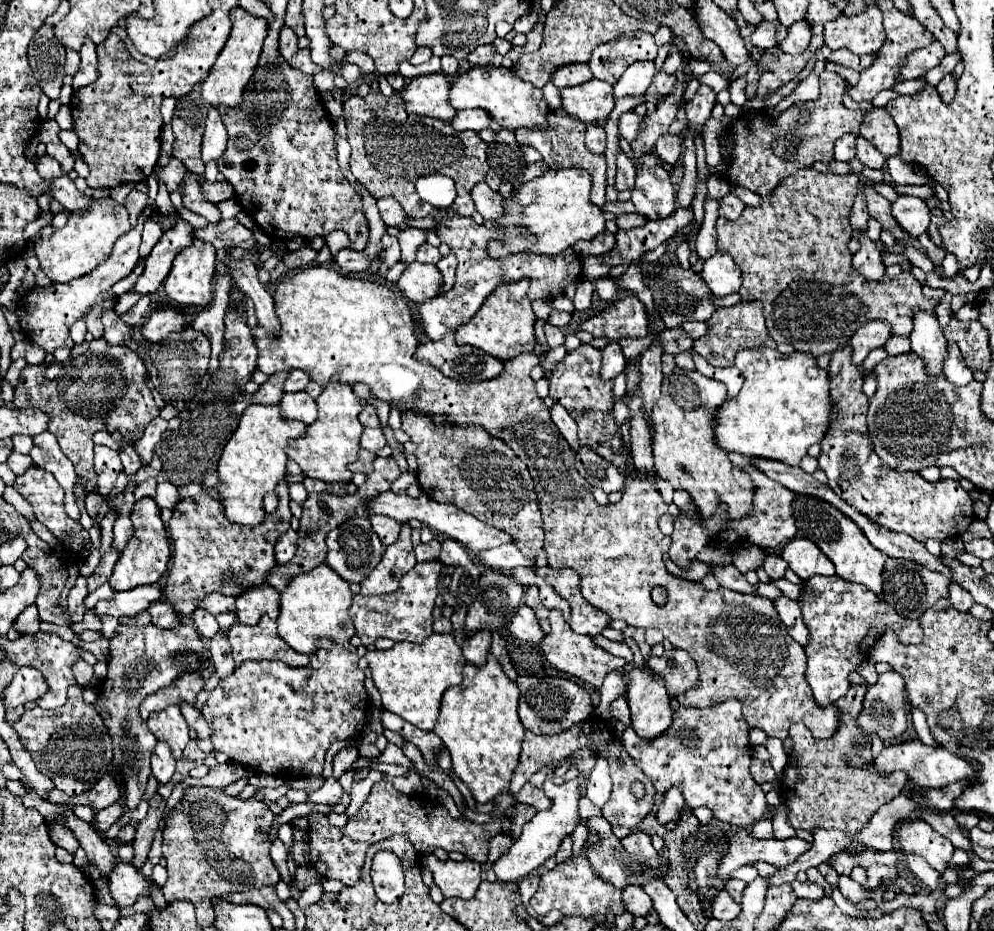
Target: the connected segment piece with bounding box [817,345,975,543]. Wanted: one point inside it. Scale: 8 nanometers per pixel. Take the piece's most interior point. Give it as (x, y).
(905, 502)

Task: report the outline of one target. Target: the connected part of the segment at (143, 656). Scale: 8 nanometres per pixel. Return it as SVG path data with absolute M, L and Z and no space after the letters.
M119 625L111 637L107 677L99 683L99 699L95 711L99 711L103 723L109 729L113 741L113 771L123 783L123 803L127 809L135 809L145 799L145 787L151 777L151 753L157 745L155 735L145 727L139 715L139 707L147 695L167 687L179 671L195 667L195 659L205 659L205 641L195 635L191 625L179 625L175 631L163 631L155 625L147 627L125 627Z

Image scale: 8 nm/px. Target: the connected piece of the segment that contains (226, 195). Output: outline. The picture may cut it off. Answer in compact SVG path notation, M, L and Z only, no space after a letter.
M201 177L201 191L203 195L207 195L207 199L211 203L219 203L219 201L225 201L225 199L233 199L235 193L233 193L233 187L227 183L227 181L215 181L215 183L209 183L205 177Z

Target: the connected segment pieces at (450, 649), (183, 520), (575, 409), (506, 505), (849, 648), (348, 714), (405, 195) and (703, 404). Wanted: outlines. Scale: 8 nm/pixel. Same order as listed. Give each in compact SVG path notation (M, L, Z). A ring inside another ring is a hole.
M431 633L419 645L395 643L389 651L369 651L367 661L371 677L379 687L383 709L403 717L423 731L433 729L441 707L441 695L445 689L461 683L461 669L465 665L461 647L451 633Z
M287 475L277 485L279 507L275 513L265 513L263 523L257 527L229 523L223 519L223 509L205 491L177 503L167 527L173 541L173 567L165 585L165 597L175 607L175 611L181 615L191 615L199 605L199 599L213 591L239 597L253 585L265 585L267 571L271 571L277 563L273 555L275 539L279 539L279 535L289 529L291 521L291 497L285 479Z
M591 345L577 347L575 351L567 353L565 359L557 365L557 369L549 375L551 385L549 397L561 403L571 413L571 417L579 427L581 445L595 449L601 457L623 469L627 461L627 451L613 417L613 391L611 391L613 381L603 381L599 377L599 369L601 369L601 351L595 351L595 347Z
M403 411L401 419L401 429L417 445L417 481L423 493L439 503L459 507L491 527L515 535L515 545L535 559L543 549L539 499L527 465L513 449L479 425L435 425L419 411Z
M817 575L802 583L802 595L799 605L803 611L803 621L811 631L807 653L807 683L813 689L815 703L819 707L827 707L849 691L847 675L857 671L859 665L867 659L875 641L887 631L887 623L903 623L903 631L897 633L899 641L917 643L923 639L923 631L917 619L899 617L889 605L875 599L867 587L859 587L857 583L847 583L833 577Z
M319 639L319 643L315 645L315 653L311 653L311 661L307 667L299 667L299 669L293 669L293 667L287 667L283 661L245 661L241 663L239 667L235 667L235 671L227 677L223 677L219 681L219 685L209 693L205 705L201 707L201 713L203 717L213 725L215 733L211 735L211 741L215 745L215 751L221 751L225 753L231 761L237 761L249 769L253 769L255 773L269 773L269 775L275 775L275 777L281 777L285 779L287 777L309 777L309 775L319 775L323 771L323 763L325 763L325 753L329 749L329 745L337 739L351 739L357 735L357 727L363 727L365 721L363 721L363 715L365 711L357 705L361 703L361 697L367 697L365 693L365 687L363 687L363 679L365 679L365 673L357 667L359 663L359 655L357 655L357 649L351 645L351 643L331 643L327 639Z
M375 81L371 83L371 91L367 97L349 95L343 101L343 117L347 121L347 139L351 143L351 173L375 199L393 197L401 203L407 217L425 217L433 213L435 207L419 199L415 191L415 181L421 175L441 173L441 175L451 177L457 185L457 199L449 211L455 211L463 217L471 217L475 213L475 207L471 203L471 187L485 181L485 171L489 169L487 145L481 141L477 131L455 131L447 121L421 117L421 115L409 115L407 111L403 111L403 103L397 103L397 95L391 99L383 97Z
M675 367L673 373L663 379L661 397L651 409L653 469L659 477L671 481L671 485L675 489L685 489L691 495L691 499L695 501L695 505L699 507L703 517L711 517L717 511L717 501L723 501L729 505L729 515L733 519L739 519L739 517L747 515L747 511L751 511L753 483L751 483L749 473L735 467L729 461L727 451L723 451L713 439L713 429L711 429L713 411L715 411L715 407L719 407L719 403L723 403L723 399L727 399L727 387L723 383L707 379L705 375L701 375L697 371L683 371L679 367Z

